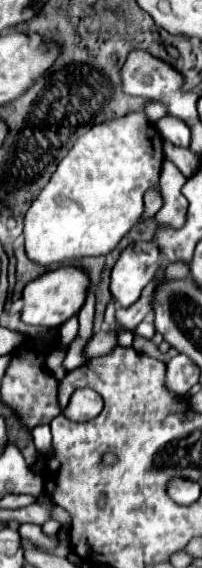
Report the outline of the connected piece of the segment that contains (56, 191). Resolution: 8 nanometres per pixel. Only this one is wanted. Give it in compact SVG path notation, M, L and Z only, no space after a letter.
M128 113L124 117L94 125L74 143L68 155L60 161L48 185L26 211L22 235L26 239L28 259L42 267L50 267L80 257L108 255L142 215L144 193L158 183L162 161L162 137L156 127L148 123L144 113Z

